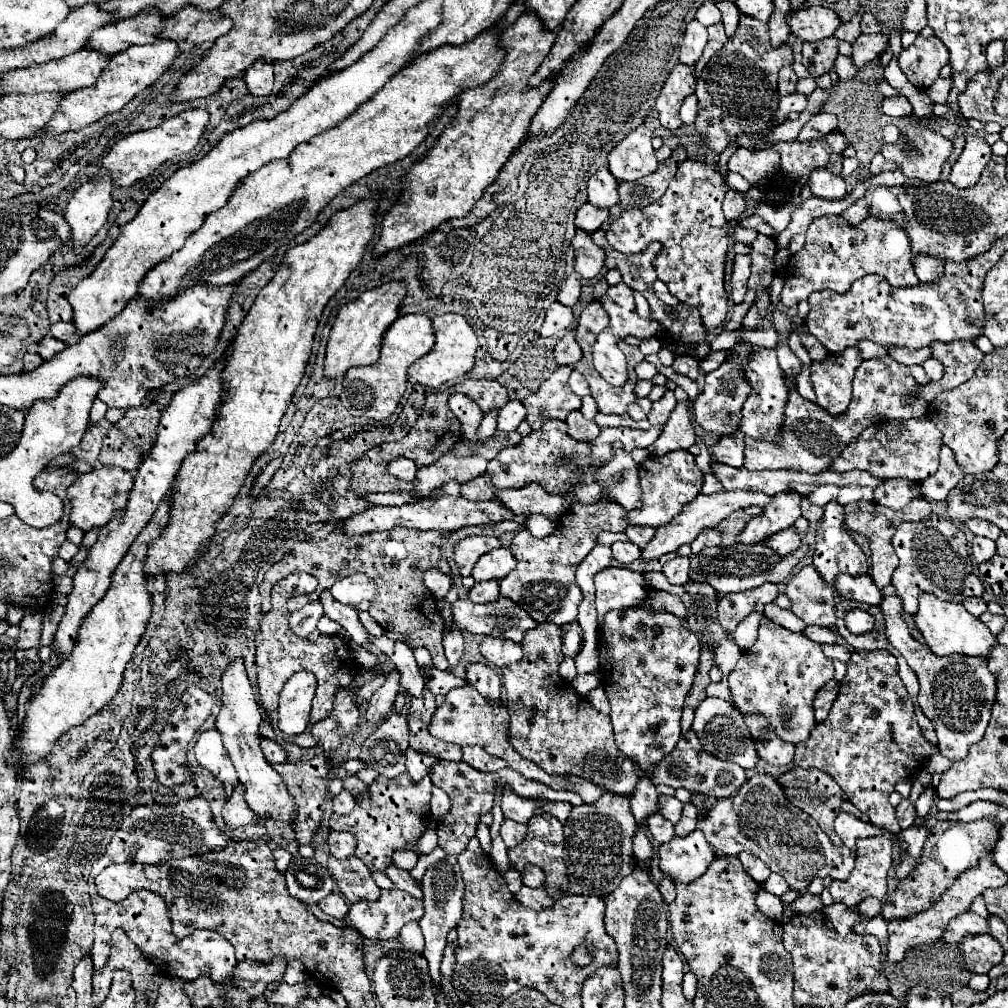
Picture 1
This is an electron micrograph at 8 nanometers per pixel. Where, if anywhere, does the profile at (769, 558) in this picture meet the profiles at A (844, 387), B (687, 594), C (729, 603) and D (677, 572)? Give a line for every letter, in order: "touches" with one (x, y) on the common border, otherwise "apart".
A: apart
B: touches (707, 584)
C: touches (751, 588)
D: touches (689, 568)

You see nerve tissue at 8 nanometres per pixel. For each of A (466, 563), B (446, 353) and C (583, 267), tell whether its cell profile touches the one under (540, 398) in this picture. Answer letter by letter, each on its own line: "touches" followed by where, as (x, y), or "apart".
A: apart
B: apart
C: apart

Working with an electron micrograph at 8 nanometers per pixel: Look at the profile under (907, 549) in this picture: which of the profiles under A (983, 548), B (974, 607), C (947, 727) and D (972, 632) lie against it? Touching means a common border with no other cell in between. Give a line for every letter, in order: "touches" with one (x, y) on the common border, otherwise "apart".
A: touches (971, 557)
B: touches (971, 596)
C: touches (901, 604)
D: touches (935, 596)

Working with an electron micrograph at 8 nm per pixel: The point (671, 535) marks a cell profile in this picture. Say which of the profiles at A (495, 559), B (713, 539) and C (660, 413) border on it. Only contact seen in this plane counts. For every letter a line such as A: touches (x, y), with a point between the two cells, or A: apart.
A: apart
B: touches (701, 529)
C: apart

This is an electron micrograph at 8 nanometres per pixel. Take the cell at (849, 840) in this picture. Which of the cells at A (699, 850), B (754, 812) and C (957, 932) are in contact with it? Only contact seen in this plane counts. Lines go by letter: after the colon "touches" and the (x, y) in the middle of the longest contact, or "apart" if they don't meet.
A: apart
B: touches (847, 846)
C: apart

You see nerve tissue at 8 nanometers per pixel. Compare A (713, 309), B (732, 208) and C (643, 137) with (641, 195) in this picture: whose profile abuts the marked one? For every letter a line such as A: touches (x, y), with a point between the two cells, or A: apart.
A: touches (654, 200)
B: apart
C: touches (641, 177)

